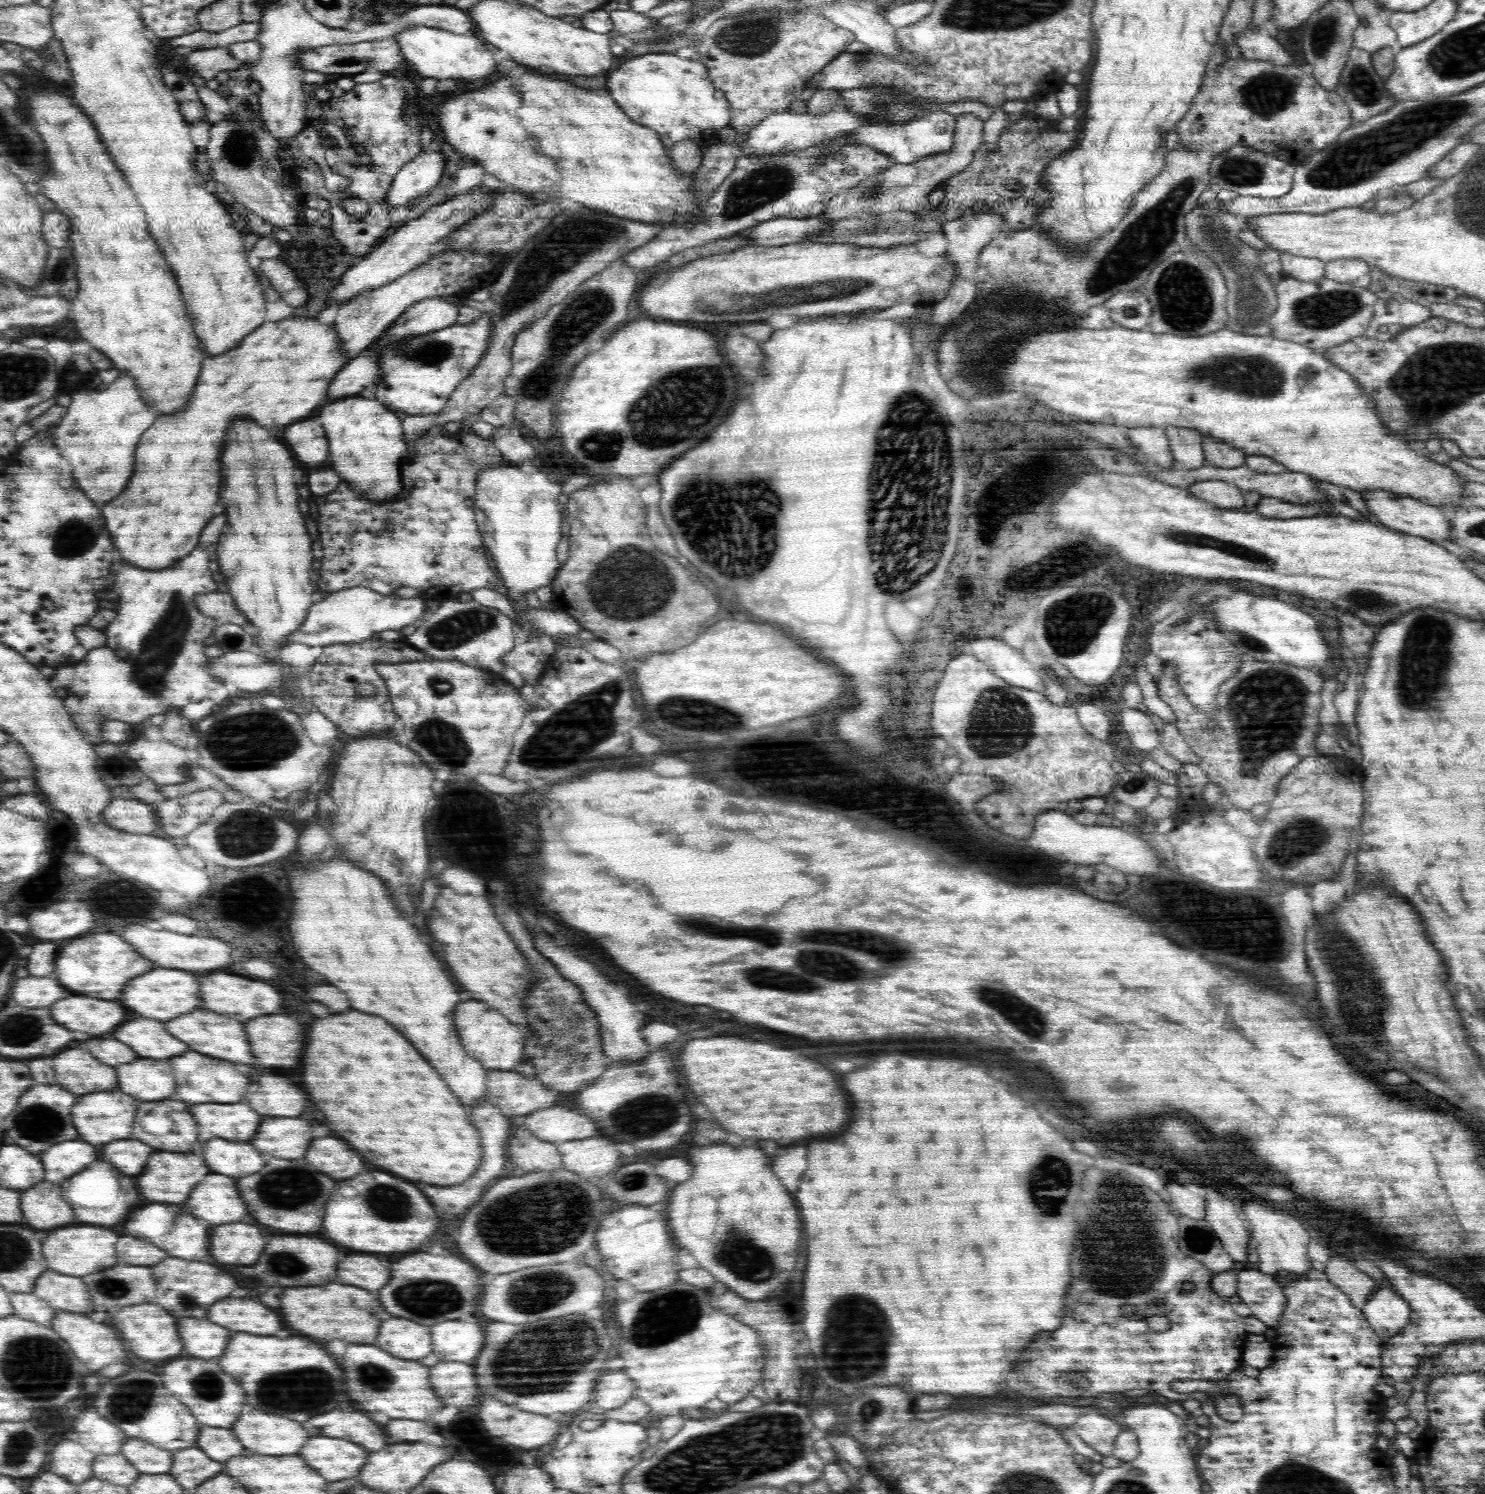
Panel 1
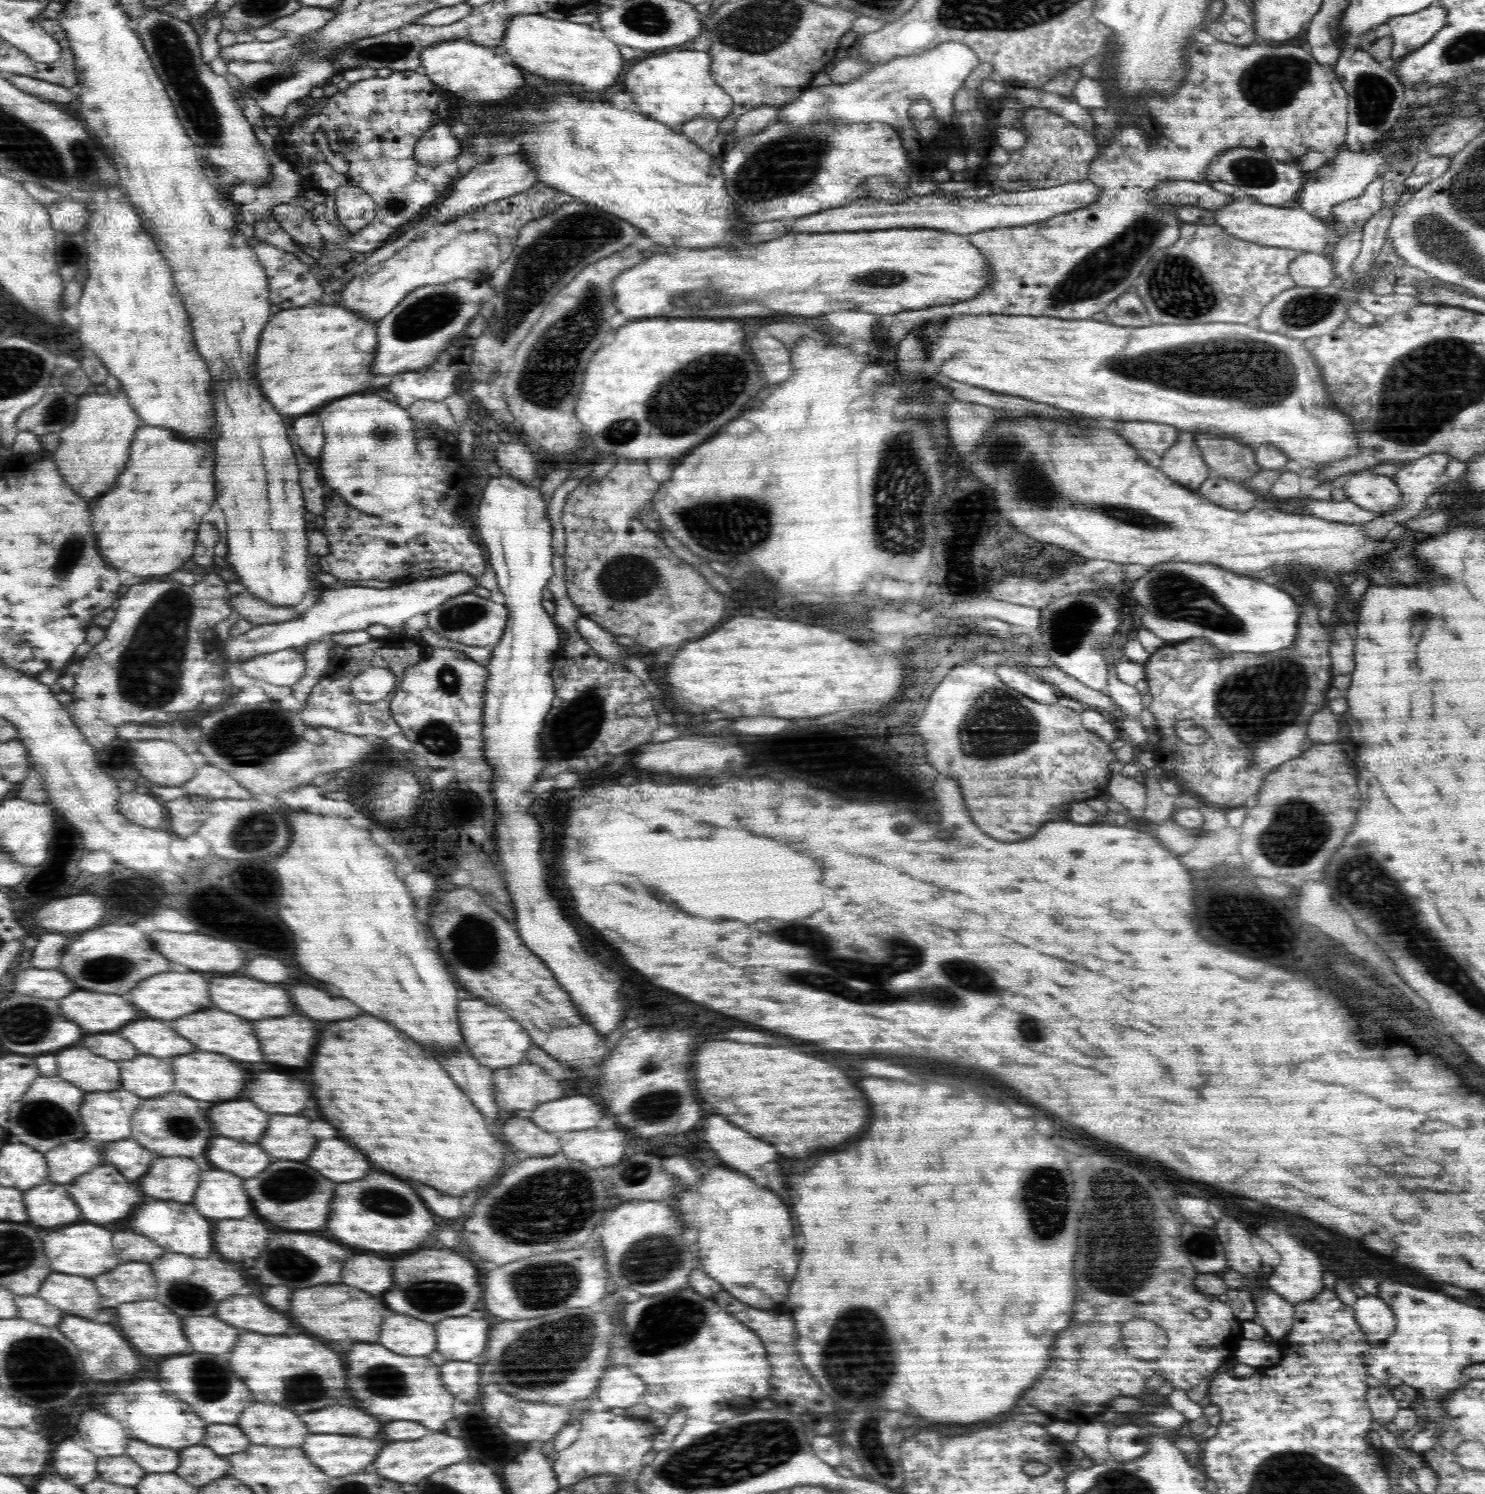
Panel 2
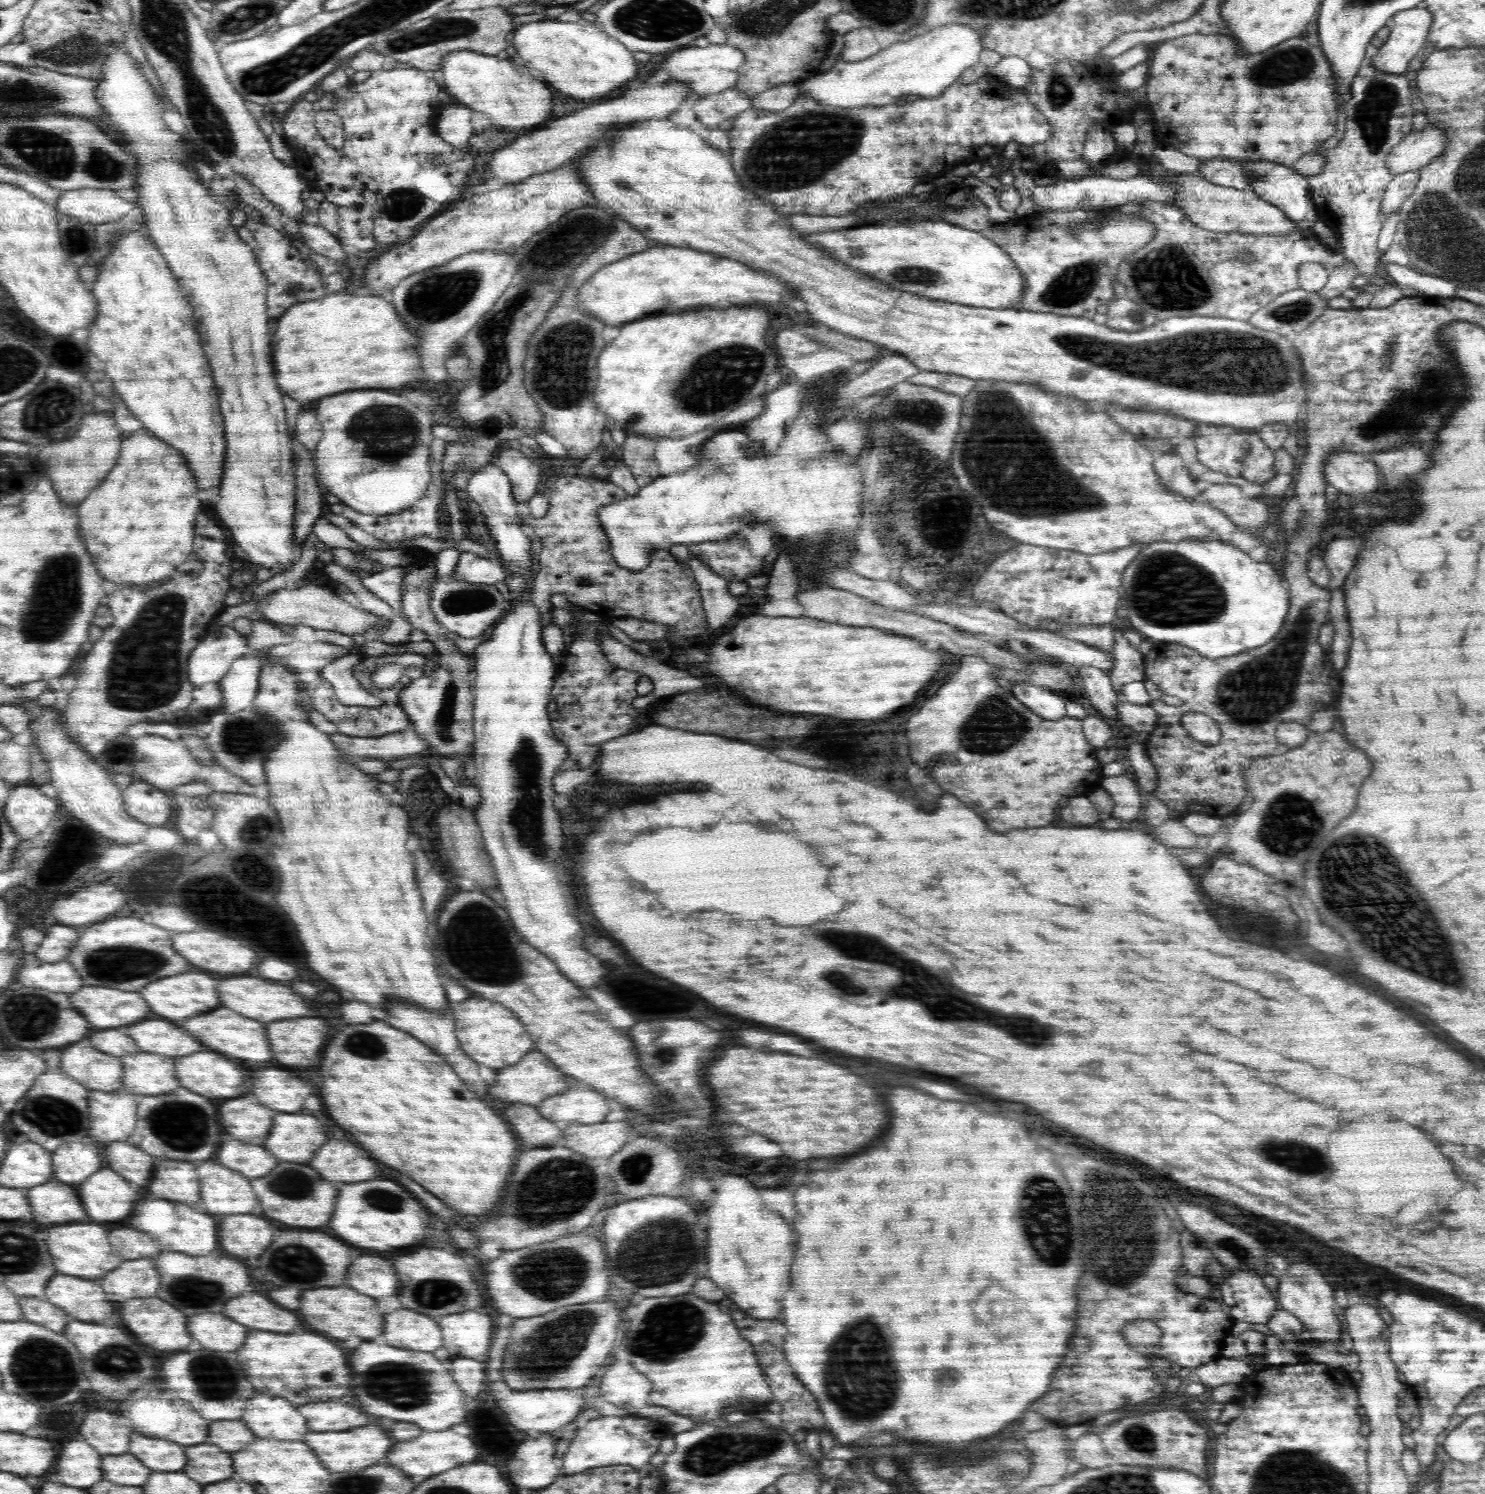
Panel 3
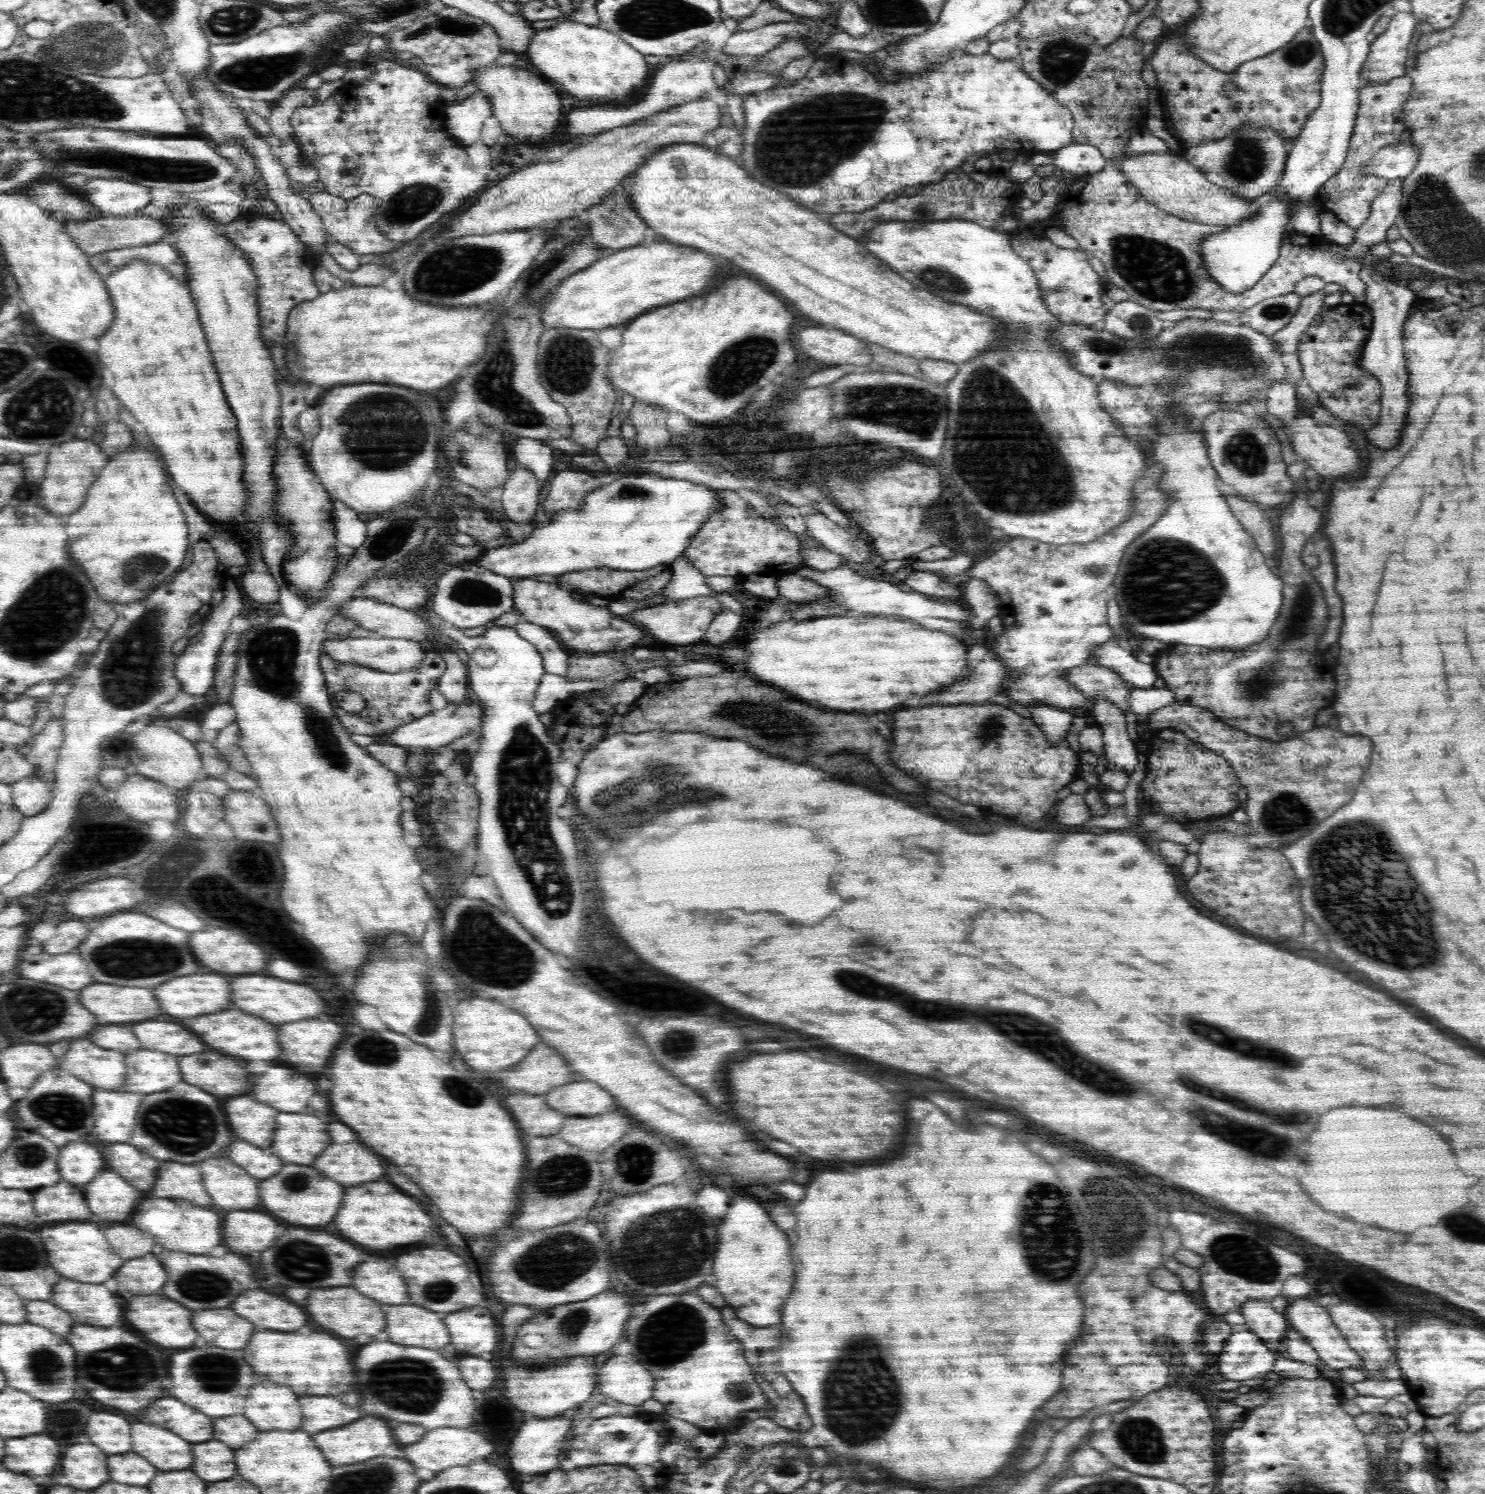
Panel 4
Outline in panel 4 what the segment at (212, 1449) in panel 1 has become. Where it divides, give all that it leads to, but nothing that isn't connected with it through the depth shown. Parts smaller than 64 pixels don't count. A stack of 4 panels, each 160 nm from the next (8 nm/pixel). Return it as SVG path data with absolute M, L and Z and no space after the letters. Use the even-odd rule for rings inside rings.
M245 1416L216 1418L214 1422L216 1422L216 1440L220 1440L232 1448L244 1446L258 1434L254 1424Z

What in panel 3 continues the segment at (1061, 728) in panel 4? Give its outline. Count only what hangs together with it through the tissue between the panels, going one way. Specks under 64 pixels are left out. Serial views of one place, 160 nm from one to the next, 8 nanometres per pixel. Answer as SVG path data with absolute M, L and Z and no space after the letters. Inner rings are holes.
M1020 682L1012 686L1011 693L1033 713L1044 719L1056 720L1066 716L1066 700L1060 698L1060 693L1056 691Z

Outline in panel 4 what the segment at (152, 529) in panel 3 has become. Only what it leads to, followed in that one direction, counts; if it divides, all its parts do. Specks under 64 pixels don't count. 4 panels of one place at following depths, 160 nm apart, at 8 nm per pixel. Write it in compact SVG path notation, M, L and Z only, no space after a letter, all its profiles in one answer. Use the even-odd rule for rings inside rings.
M134 443L109 459L101 470L100 477L90 485L86 502L75 513L66 516L66 532L70 538L72 562L78 562L100 596L110 598L116 604L136 604L148 596L160 582L184 564L188 554L188 526L176 496L168 486L164 462L156 452L146 450L140 443Z

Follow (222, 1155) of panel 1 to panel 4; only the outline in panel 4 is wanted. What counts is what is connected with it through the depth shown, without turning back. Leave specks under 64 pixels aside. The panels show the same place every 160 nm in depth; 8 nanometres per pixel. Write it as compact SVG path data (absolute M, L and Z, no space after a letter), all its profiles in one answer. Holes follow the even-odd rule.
M244 1140L232 1142L226 1157L260 1181L278 1174L284 1164L277 1154L272 1154L268 1150L268 1147L258 1148L258 1146L252 1146L250 1142L244 1142Z

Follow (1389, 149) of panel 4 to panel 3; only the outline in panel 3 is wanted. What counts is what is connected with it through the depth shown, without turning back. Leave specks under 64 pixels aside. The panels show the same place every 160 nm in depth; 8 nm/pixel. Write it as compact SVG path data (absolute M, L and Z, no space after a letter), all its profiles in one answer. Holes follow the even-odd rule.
M1438 128L1411 130L1385 155L1385 168L1394 175L1411 170L1420 171L1421 167L1443 153L1444 146L1445 136Z

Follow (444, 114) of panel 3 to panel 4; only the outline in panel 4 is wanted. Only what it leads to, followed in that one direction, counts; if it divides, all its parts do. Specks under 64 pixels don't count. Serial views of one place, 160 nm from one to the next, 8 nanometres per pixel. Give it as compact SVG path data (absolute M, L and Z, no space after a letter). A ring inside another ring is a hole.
M476 91L458 104L450 103L445 115L447 133L466 146L481 140L480 132L484 121L490 118L493 112L489 98Z

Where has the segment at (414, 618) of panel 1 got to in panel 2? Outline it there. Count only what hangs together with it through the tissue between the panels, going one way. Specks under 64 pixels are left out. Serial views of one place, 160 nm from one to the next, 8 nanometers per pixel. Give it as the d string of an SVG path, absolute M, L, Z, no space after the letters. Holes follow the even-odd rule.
M452 572L438 578L416 580L398 583L394 587L378 589L373 587L347 586L329 587L323 590L320 598L299 617L279 622L278 624L254 625L246 634L236 638L230 637L226 642L221 641L217 649L224 649L232 664L237 666L240 661L251 656L278 652L286 648L302 648L308 643L327 639L328 635L340 632L356 632L366 630L372 624L387 626L391 632L407 633L404 622L416 614L426 614L458 594L468 593L478 582L478 575L465 572Z

